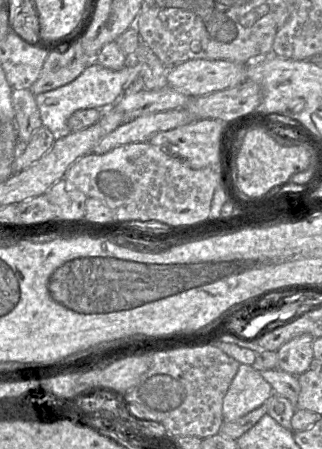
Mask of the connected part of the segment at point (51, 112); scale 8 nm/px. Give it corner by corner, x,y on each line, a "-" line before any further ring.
134,53
127,56
127,64
120,70
105,68
92,60
69,84
35,95
42,125
57,136
72,132
68,131
68,119
75,111
93,108
106,110
122,96
123,90
132,82
132,76
135,74
137,74
137,62
134,62

